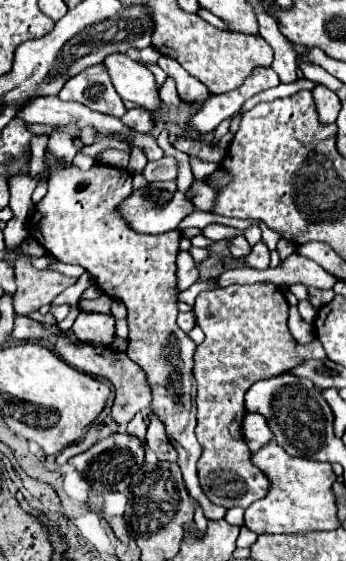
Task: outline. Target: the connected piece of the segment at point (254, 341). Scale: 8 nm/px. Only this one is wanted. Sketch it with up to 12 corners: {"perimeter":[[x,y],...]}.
{"perimeter":[[272,282],[204,290],[194,354],[210,502],[266,494],[236,432],[244,394],[306,358]]}

